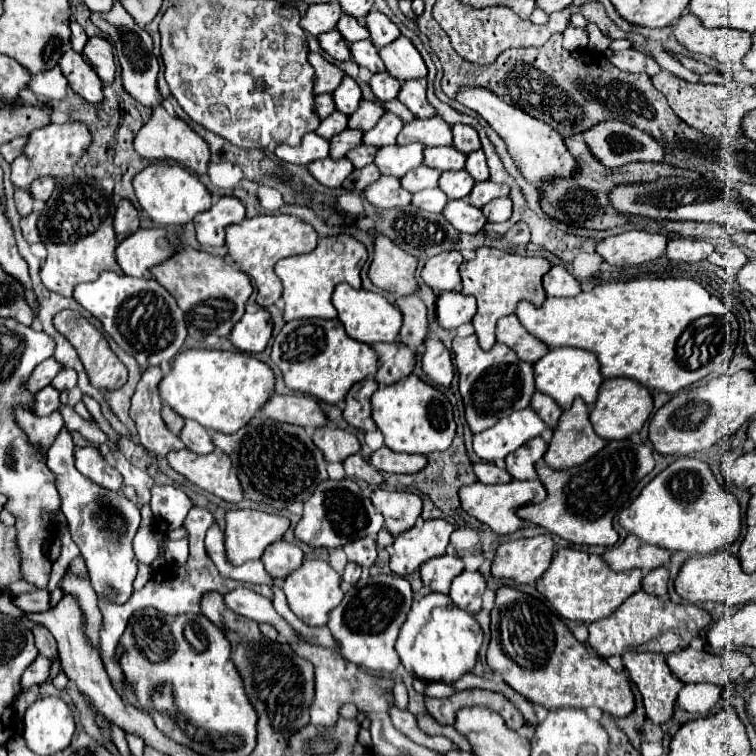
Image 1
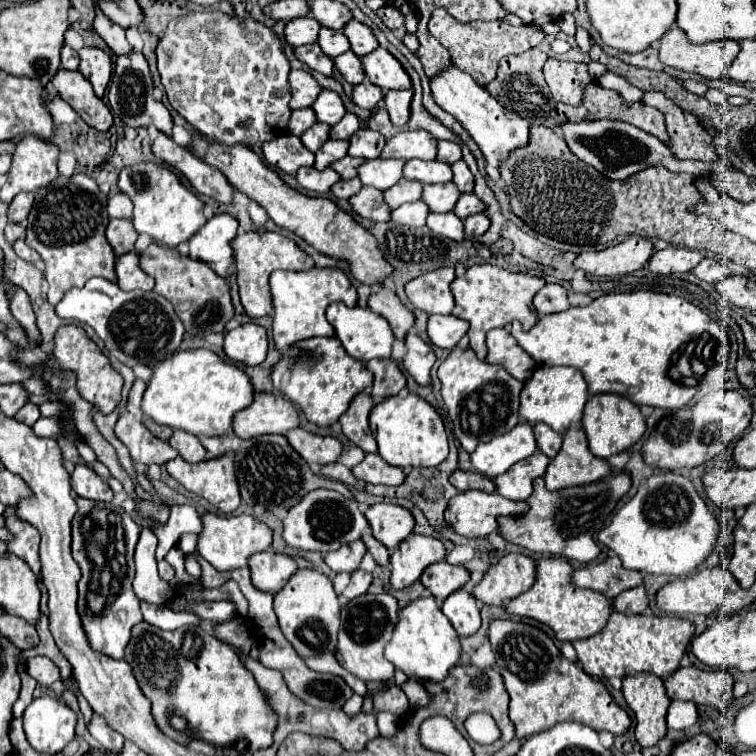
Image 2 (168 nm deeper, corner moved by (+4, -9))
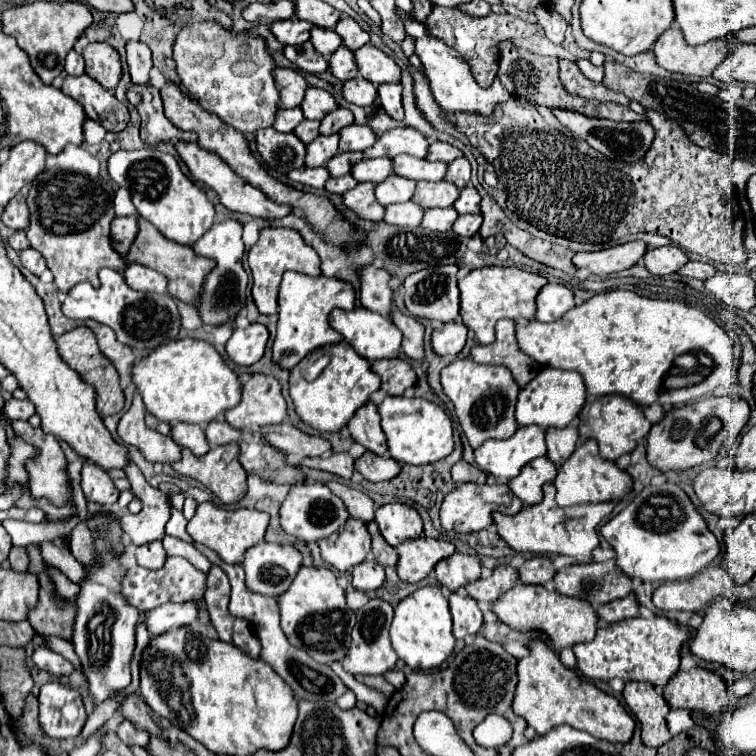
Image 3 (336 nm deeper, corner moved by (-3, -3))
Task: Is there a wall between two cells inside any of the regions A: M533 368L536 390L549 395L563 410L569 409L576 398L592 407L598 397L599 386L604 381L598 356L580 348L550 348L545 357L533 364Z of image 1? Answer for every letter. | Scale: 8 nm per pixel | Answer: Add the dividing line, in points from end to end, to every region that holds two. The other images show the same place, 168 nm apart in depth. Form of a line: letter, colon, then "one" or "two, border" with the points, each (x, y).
A: one

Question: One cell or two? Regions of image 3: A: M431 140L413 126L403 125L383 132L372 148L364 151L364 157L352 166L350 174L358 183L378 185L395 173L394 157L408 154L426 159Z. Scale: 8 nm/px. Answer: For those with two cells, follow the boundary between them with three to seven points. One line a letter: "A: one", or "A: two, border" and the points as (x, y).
A: two, border (365, 157), (387, 156), (392, 159)

